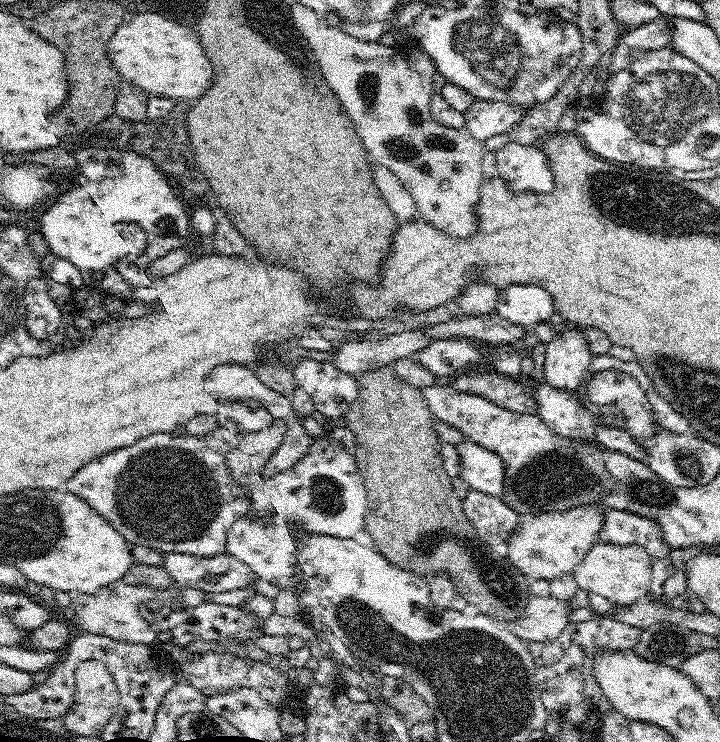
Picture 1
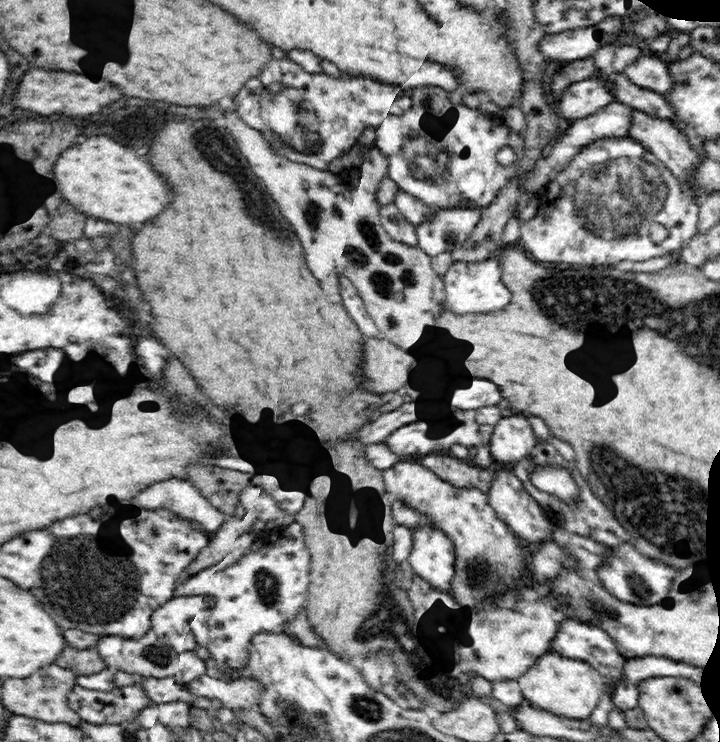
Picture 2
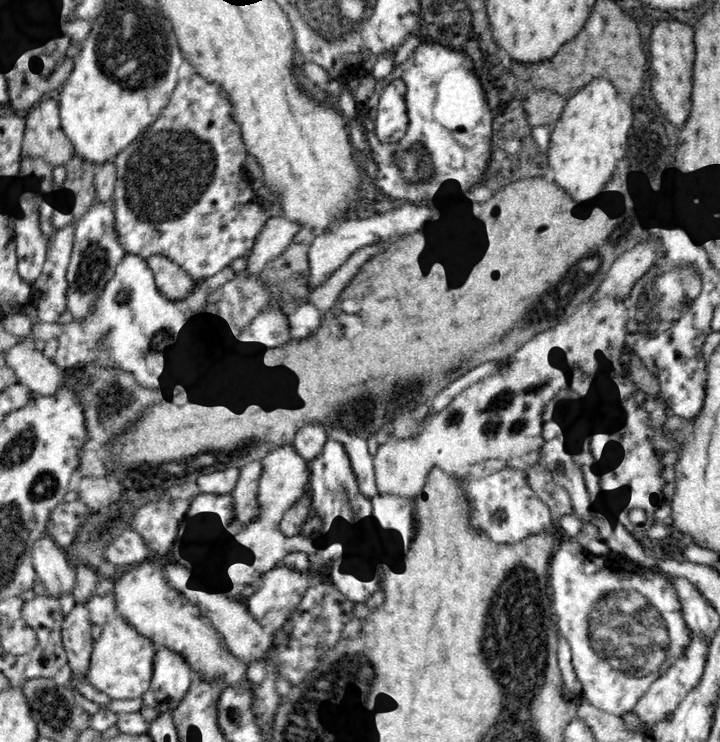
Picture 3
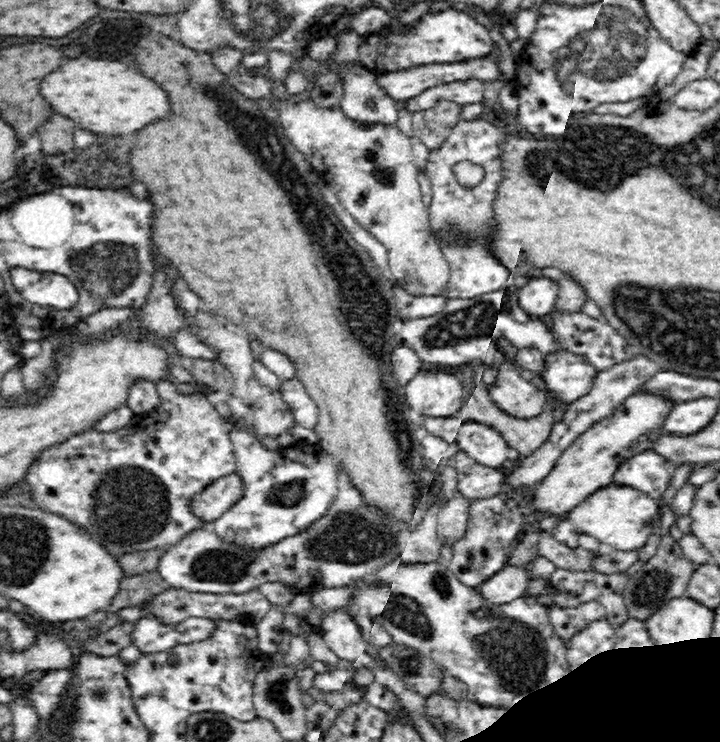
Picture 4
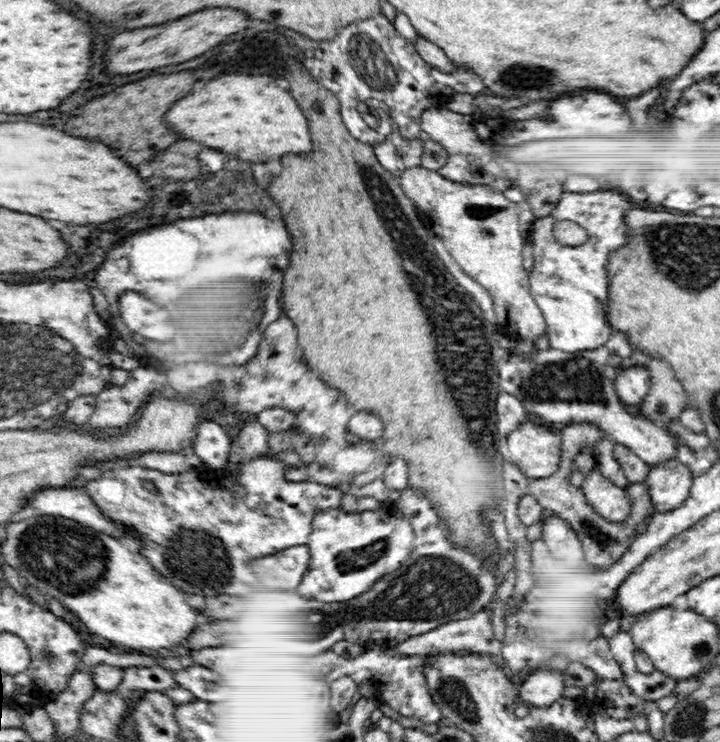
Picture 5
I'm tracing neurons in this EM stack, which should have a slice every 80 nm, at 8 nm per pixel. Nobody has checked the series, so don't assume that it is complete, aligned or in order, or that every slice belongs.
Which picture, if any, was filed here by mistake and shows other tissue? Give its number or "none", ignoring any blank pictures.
none

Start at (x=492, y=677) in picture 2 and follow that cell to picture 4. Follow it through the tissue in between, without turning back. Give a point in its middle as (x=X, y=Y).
(x=587, y=465)

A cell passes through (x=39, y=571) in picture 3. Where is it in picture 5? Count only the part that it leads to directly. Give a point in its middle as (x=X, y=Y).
(x=545, y=687)

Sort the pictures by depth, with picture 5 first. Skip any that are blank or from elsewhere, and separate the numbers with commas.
5, 4, 3, 2, 1

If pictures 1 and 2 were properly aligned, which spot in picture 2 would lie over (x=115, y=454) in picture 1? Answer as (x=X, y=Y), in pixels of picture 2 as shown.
(x=36, y=540)

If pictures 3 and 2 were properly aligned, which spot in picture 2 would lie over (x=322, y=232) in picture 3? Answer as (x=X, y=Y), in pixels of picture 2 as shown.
(x=179, y=450)

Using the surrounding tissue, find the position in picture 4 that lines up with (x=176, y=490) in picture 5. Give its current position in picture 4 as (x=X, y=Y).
(x=110, y=444)

